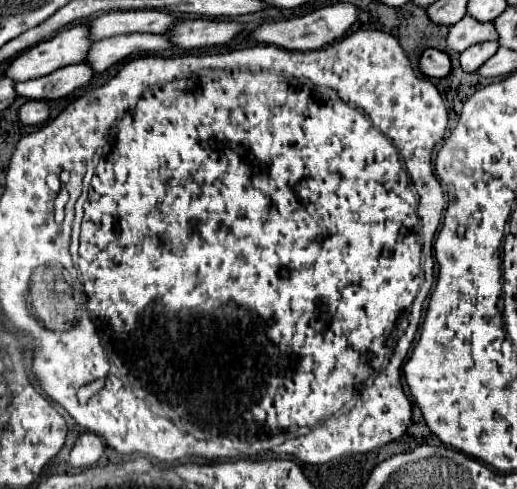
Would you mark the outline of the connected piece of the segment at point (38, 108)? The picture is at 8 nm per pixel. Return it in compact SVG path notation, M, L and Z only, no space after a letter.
M27 101L19 107L19 121L23 125L41 125L49 119L49 105L45 101Z

